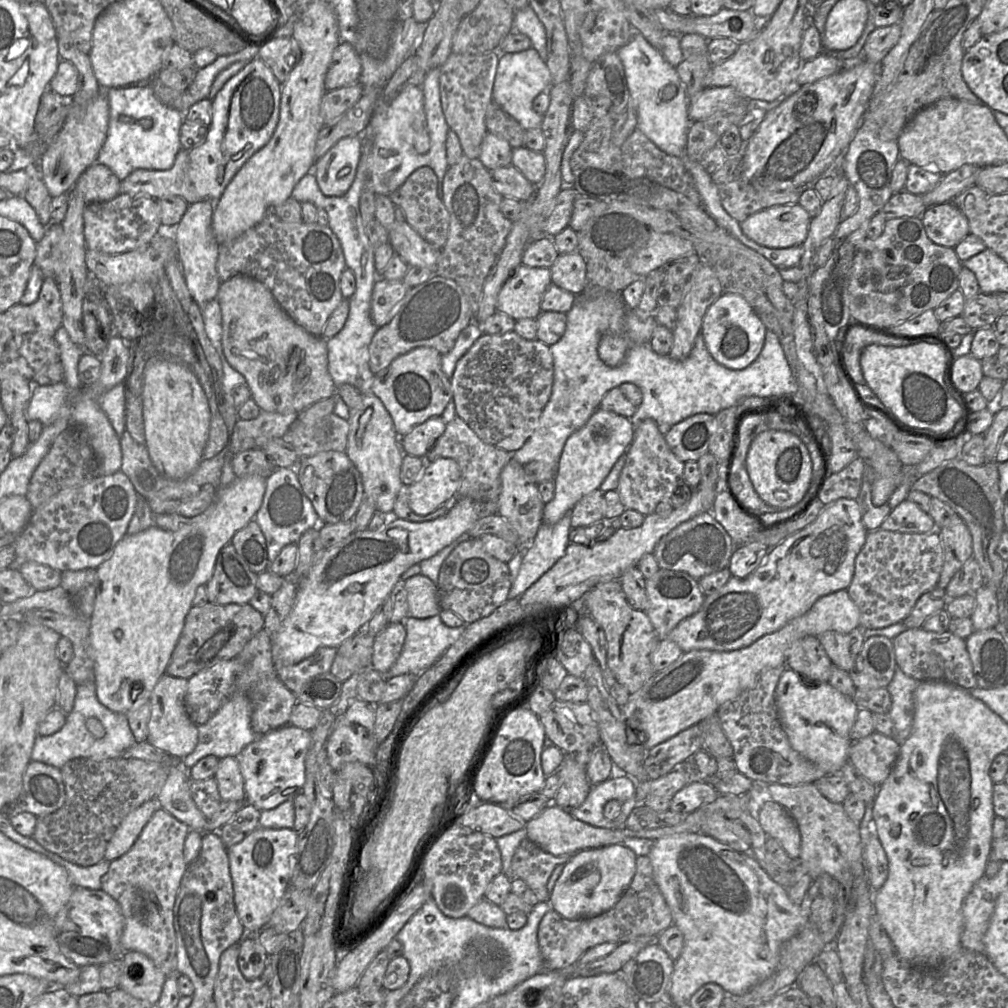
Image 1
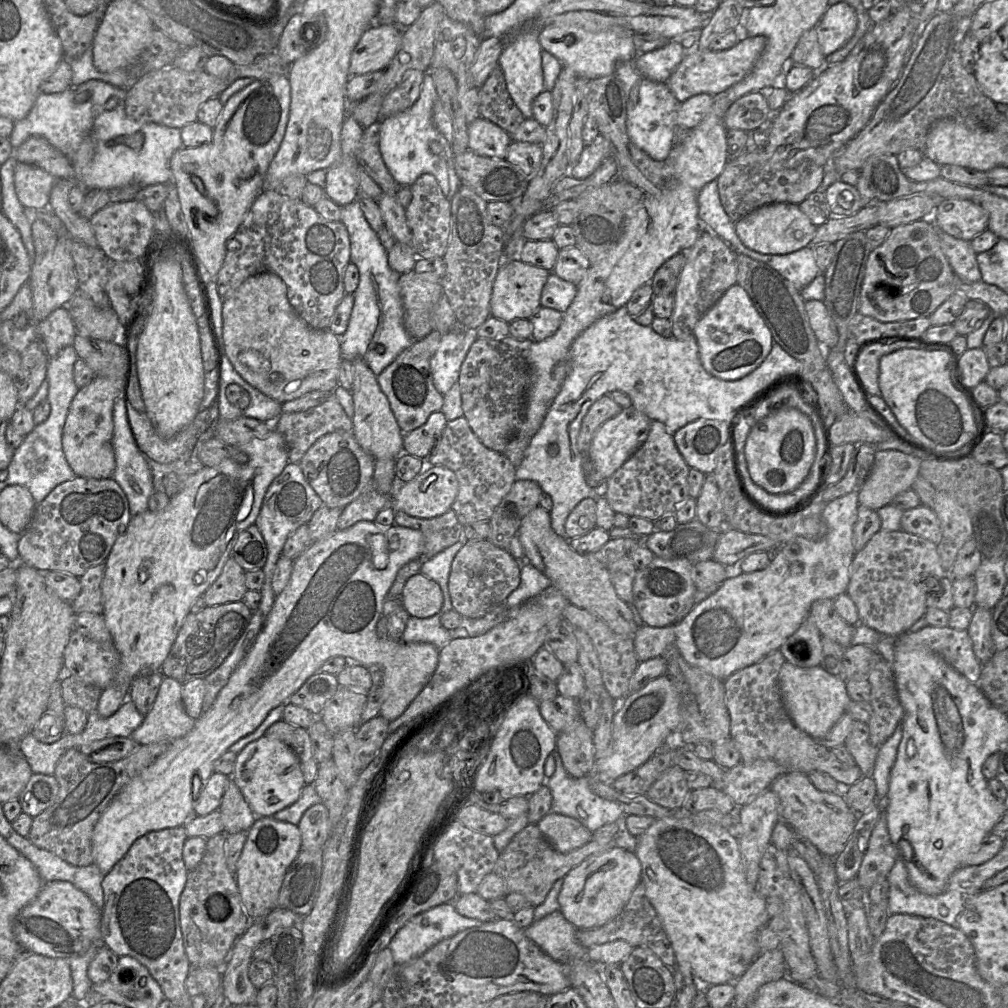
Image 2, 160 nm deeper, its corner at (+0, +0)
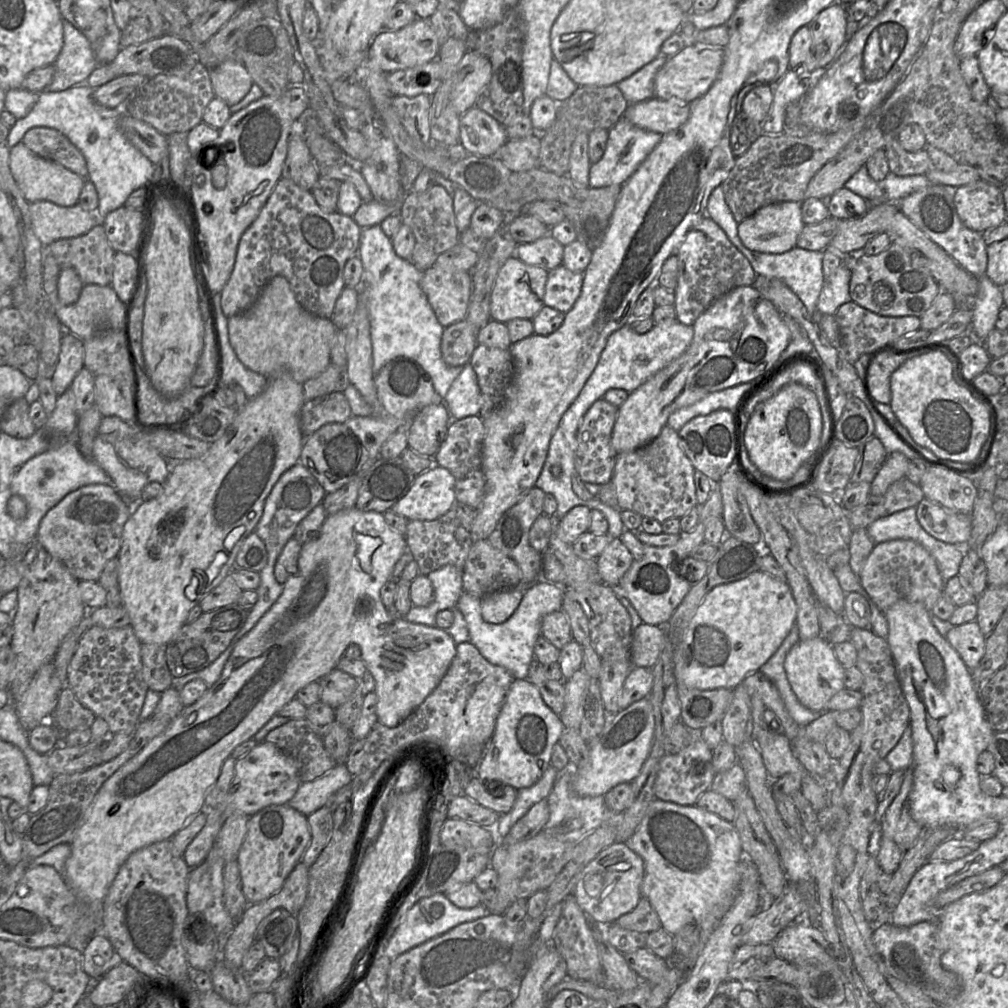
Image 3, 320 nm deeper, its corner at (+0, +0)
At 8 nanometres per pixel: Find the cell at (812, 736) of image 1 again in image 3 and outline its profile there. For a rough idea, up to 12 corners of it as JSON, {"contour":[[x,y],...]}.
{"contour":[[793,645],[784,669],[800,703],[827,711],[845,687],[833,645]]}

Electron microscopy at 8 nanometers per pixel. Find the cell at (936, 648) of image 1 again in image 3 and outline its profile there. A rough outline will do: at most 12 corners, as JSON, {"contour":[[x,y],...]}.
{"contour":[[976,621],[953,626],[945,639],[973,672],[986,636]]}

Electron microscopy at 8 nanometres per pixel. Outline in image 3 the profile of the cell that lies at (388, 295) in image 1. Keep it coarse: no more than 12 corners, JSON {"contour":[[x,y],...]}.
{"contour":[[432,266],[420,285],[444,328],[466,318],[470,272]]}

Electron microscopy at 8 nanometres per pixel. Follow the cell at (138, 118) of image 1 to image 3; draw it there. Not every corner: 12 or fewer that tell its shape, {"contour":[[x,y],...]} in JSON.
{"contour":[[90,86],[41,92],[9,129],[52,128],[82,153],[102,218],[153,179]]}

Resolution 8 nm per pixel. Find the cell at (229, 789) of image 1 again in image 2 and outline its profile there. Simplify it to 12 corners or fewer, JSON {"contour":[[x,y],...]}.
{"contour":[[231,777],[219,811],[225,835],[247,832],[255,814]]}

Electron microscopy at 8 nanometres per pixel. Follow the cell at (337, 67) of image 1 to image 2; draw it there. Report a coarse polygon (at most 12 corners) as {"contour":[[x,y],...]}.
{"contour":[[369,27],[351,54],[350,75],[384,71],[403,29]]}

